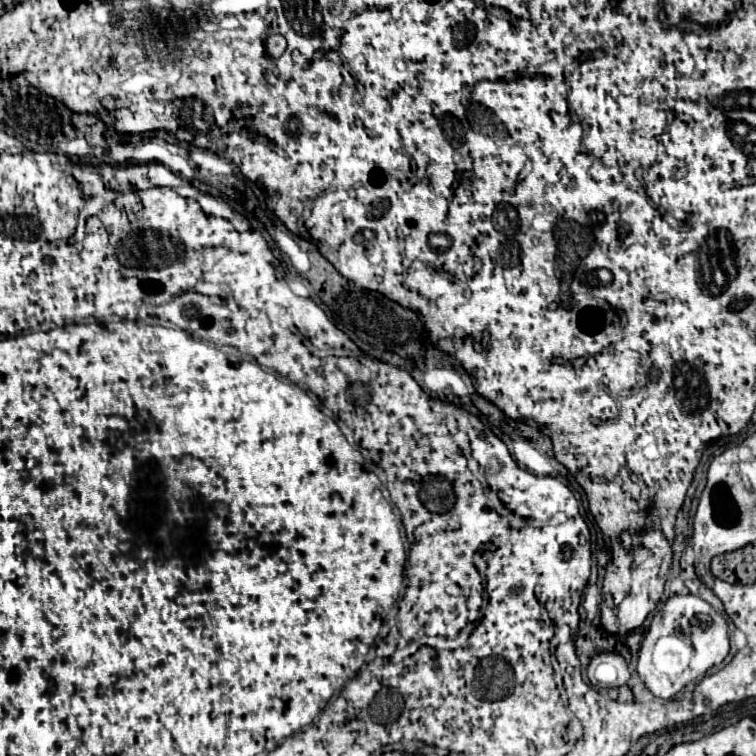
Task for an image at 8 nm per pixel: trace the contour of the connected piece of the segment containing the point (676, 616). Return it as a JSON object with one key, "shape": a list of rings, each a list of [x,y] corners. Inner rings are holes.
{"shape":[[[673,595],[655,613],[649,633],[641,641],[637,673],[645,687],[661,699],[671,699],[689,683],[701,679],[729,653],[727,621],[697,595]]]}

